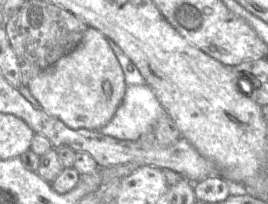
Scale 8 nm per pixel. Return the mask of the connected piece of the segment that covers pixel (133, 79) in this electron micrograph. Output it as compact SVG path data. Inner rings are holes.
M106 38L117 57L127 83L124 98L111 121L99 131L119 140L138 141L140 136L155 128L158 119L167 114L157 96L139 71L138 67L123 52L123 50L110 38Z

